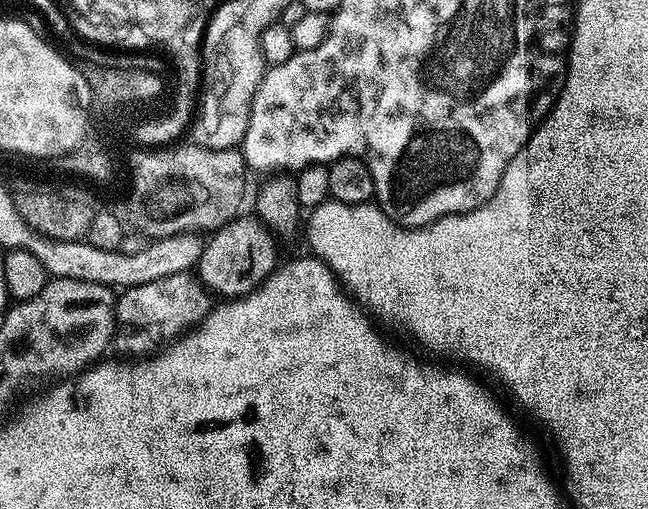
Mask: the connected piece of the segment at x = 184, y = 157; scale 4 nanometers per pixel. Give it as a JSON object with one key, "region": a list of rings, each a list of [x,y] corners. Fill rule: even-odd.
{"region":[[[195,142],[182,143],[171,146],[160,155],[147,156],[134,162],[136,180],[130,185],[130,192],[140,207],[140,216],[144,219],[144,228],[149,232],[149,237],[176,236],[180,232],[211,234],[241,215],[240,207],[244,204],[244,172],[246,173],[243,151],[236,148],[210,150]]]}

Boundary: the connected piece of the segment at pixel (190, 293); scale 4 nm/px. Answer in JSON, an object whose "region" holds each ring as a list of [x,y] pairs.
{"region":[[[192,272],[174,274],[170,278],[158,278],[158,282],[146,282],[142,286],[123,289],[116,302],[116,322],[119,327],[114,337],[115,347],[129,352],[134,356],[132,358],[159,353],[165,346],[179,341],[203,324],[204,317],[213,307],[213,297]]]}

